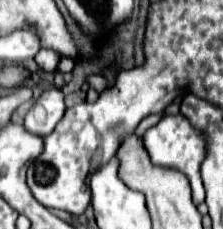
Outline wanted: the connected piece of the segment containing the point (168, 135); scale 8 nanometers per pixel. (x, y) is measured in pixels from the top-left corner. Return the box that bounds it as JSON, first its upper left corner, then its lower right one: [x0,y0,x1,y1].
[143,114,207,204]

